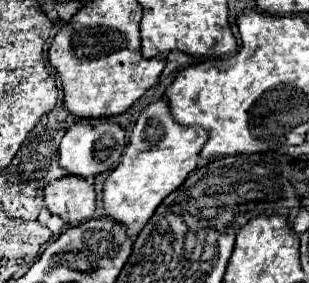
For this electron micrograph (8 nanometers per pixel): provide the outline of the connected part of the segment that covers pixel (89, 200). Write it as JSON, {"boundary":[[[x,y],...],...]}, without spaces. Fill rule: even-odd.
{"boundary":[[[63,176],[45,186],[45,206],[69,226],[77,226],[95,212],[93,186],[77,176]]]}

